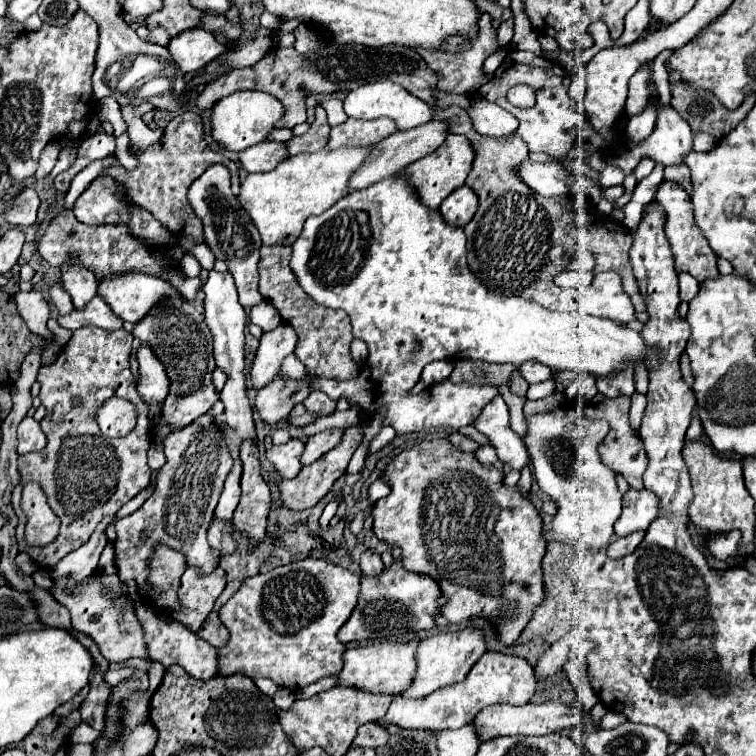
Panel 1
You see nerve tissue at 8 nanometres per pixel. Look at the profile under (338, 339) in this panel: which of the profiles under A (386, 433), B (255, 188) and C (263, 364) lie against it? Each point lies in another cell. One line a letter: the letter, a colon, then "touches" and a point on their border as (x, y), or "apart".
A: apart
B: touches (276, 244)
C: touches (294, 332)

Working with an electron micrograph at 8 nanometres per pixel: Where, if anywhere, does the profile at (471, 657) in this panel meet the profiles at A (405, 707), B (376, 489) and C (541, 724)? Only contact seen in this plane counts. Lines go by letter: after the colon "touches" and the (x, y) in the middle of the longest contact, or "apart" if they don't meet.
A: touches (446, 685)
B: apart
C: apart

